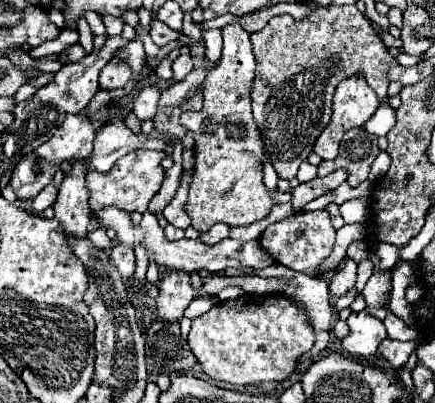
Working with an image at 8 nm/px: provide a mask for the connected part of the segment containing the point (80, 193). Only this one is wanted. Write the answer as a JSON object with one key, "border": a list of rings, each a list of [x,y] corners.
{"border":[[[90,156],[72,162],[70,172],[64,172],[64,180],[58,188],[58,198],[52,206],[56,212],[56,220],[62,224],[64,232],[76,238],[86,236],[86,226],[92,218],[92,210],[88,206],[90,192],[86,188],[88,164]]]}

